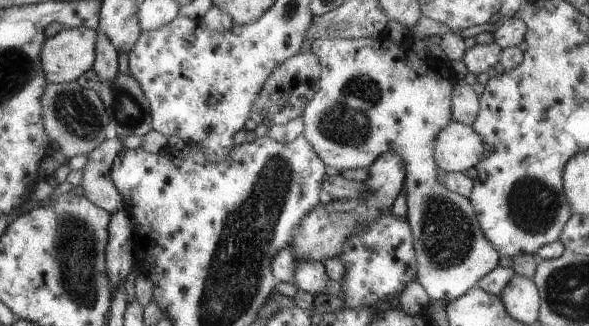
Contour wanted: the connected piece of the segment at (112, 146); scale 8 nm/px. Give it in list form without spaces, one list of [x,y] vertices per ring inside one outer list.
[[[118,136],[105,140],[103,145],[86,155],[87,165],[80,171],[82,174],[80,186],[84,196],[112,215],[124,209],[122,195],[110,178],[110,167],[114,157],[125,148],[122,140]]]

